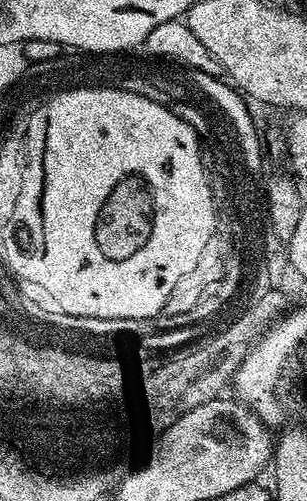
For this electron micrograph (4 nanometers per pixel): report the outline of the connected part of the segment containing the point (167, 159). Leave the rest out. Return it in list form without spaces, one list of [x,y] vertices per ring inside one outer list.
[[[106,87],[102,93],[68,93],[67,99],[52,103],[52,129],[48,141],[48,178],[44,202],[40,206],[44,213],[46,233],[50,237],[50,249],[48,256],[41,259],[41,265],[32,265],[36,273],[28,273],[28,277],[32,277],[28,285],[40,288],[40,291],[51,291],[55,296],[55,308],[71,316],[138,320],[159,318],[178,279],[182,279],[182,275],[187,275],[194,263],[198,263],[206,242],[217,232],[215,229],[218,202],[212,196],[205,159],[201,156],[201,138],[167,104],[131,94],[130,91]]]

